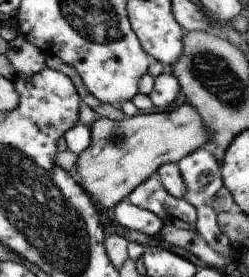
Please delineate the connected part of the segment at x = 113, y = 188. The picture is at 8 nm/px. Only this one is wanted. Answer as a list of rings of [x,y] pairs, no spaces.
[[[185,102],[172,112],[150,112],[150,114],[137,114],[127,116],[122,121],[113,121],[104,117],[96,117],[90,125],[92,132],[92,144],[79,154],[76,162],[76,170],[73,174],[80,174],[82,182],[79,184],[88,192],[88,196],[94,200],[98,209],[107,209],[116,206],[139,185],[148,178],[155,176],[158,168],[164,164],[177,164],[182,158],[198,150],[200,146],[210,141],[208,132],[204,128],[204,122],[198,114],[198,110],[191,102]]]

